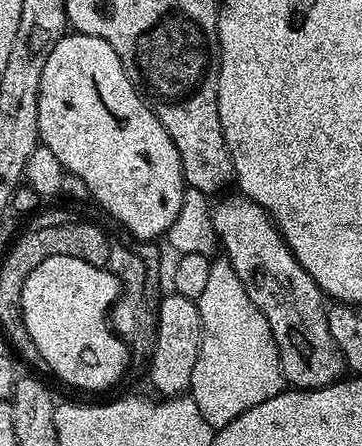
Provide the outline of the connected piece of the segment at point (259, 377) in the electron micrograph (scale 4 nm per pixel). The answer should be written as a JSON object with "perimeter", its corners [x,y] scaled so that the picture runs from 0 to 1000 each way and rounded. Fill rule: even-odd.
{"perimeter":[[[599,581],[586,585],[572,641],[541,673],[555,715],[555,774],[522,859],[550,928],[572,937],[591,964],[624,960],[660,928],[693,919],[693,910],[715,910],[715,901],[738,901],[738,892],[760,892],[760,883],[793,870],[738,713],[682,668],[682,650],[671,650],[671,632],[660,632],[660,614],[649,614],[638,587]]]}

